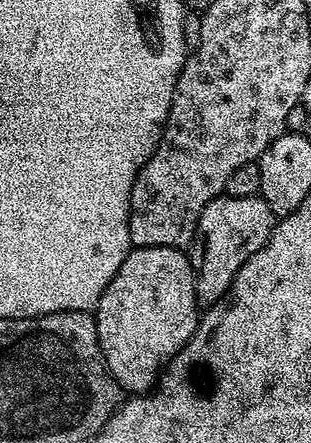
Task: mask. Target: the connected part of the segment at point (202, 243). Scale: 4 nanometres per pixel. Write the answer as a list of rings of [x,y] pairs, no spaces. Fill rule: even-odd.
[[[217,197],[199,215],[197,236],[191,246],[191,260],[197,283],[197,304],[201,307],[214,305],[228,293],[243,263],[255,251],[269,242],[273,233],[275,215],[269,204],[256,197]]]

